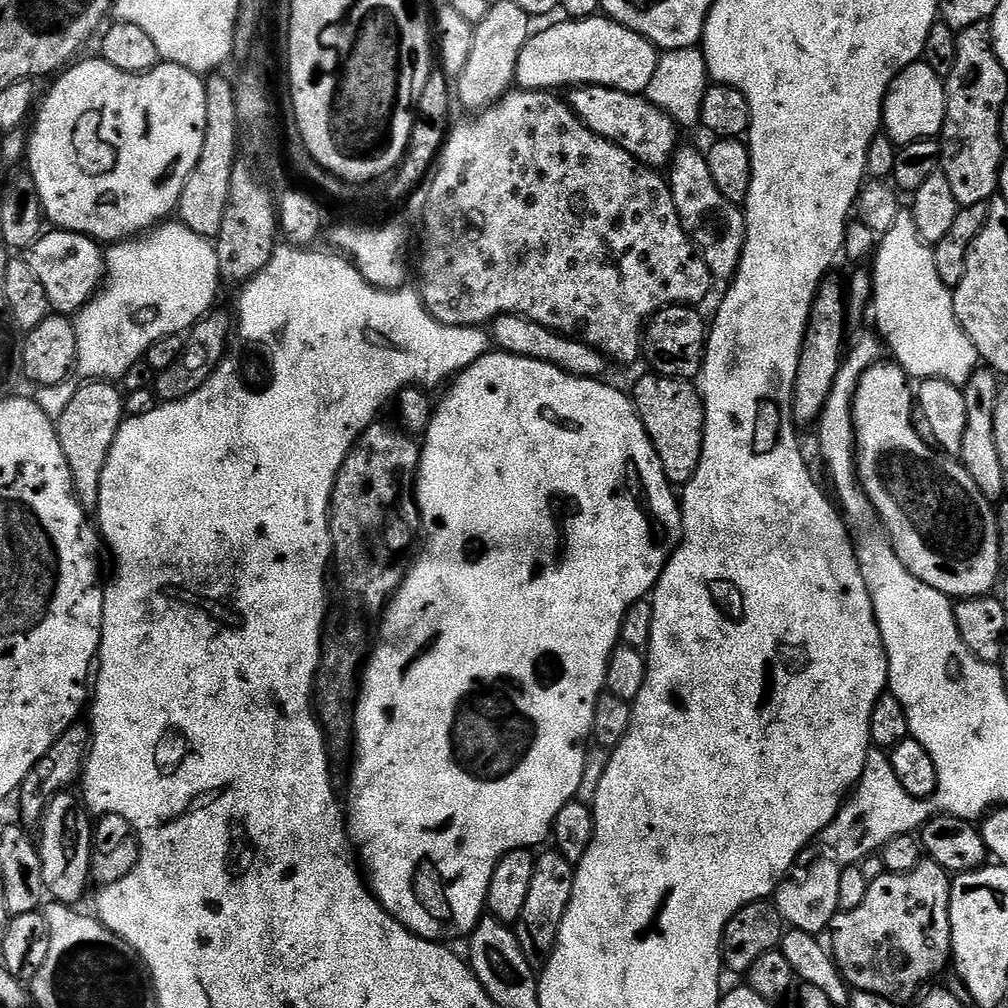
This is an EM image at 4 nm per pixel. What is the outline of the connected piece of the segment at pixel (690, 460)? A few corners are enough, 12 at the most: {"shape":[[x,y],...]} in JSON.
{"shape":[[647,374],[630,388],[668,483],[694,478],[704,400],[691,380]]}

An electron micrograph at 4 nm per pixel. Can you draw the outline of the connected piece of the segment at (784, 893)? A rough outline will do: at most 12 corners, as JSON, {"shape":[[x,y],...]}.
{"shape":[[801,855],[774,907],[798,932],[820,934],[840,911],[841,865]]}

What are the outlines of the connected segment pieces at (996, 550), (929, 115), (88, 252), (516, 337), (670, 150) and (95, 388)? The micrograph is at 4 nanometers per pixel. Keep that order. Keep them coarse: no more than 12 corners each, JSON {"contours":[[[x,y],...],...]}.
{"contours":[[[862,373],[856,475],[892,548],[949,598],[1002,579],[993,501]],[[923,62],[896,76],[882,128],[897,146],[939,137],[944,80]],[[45,231],[22,259],[52,312],[75,317],[106,279],[105,249]],[[499,316],[490,340],[501,352],[599,380],[598,350],[521,316]],[[573,87],[568,107],[594,134],[657,170],[678,125],[643,95]],[[112,382],[81,383],[54,421],[76,497],[100,507],[126,420]]]}

